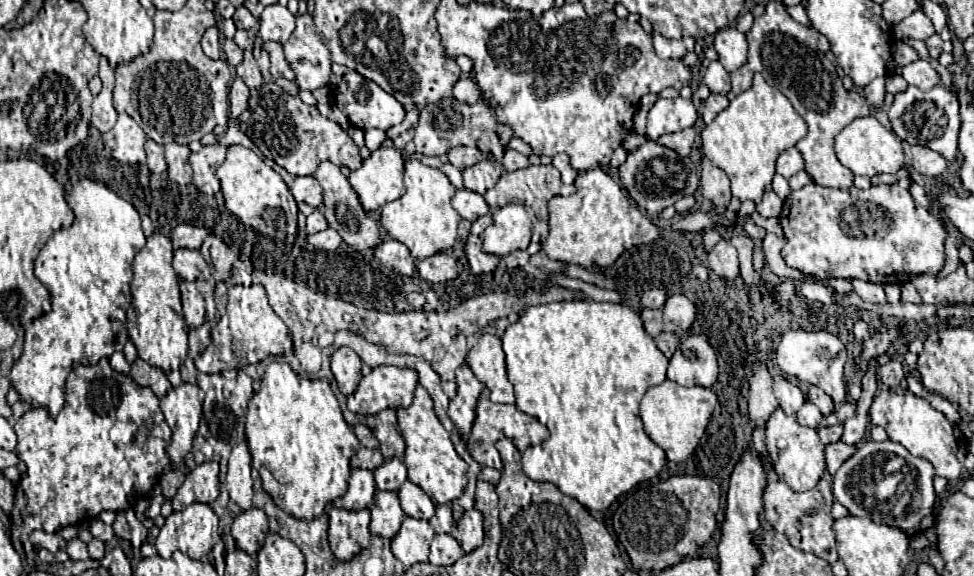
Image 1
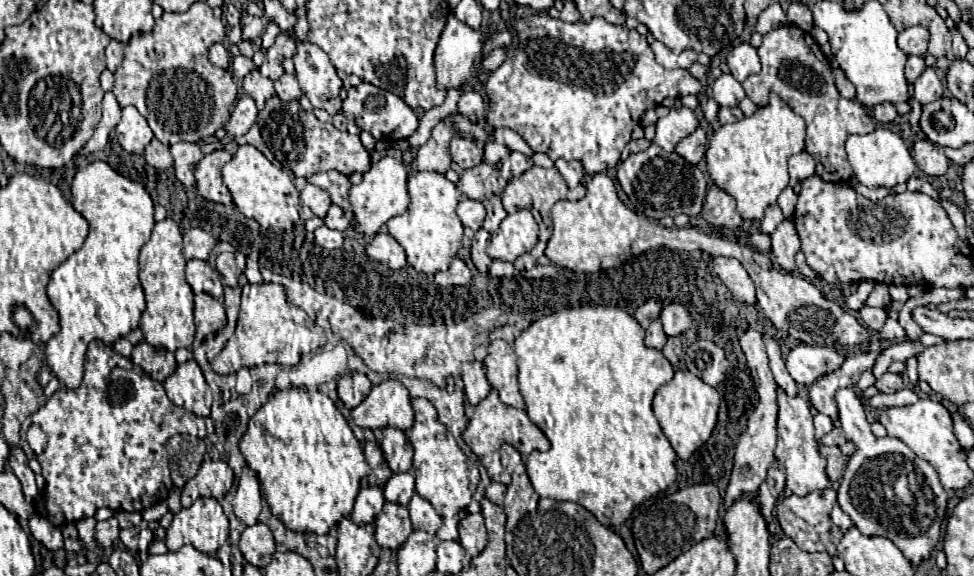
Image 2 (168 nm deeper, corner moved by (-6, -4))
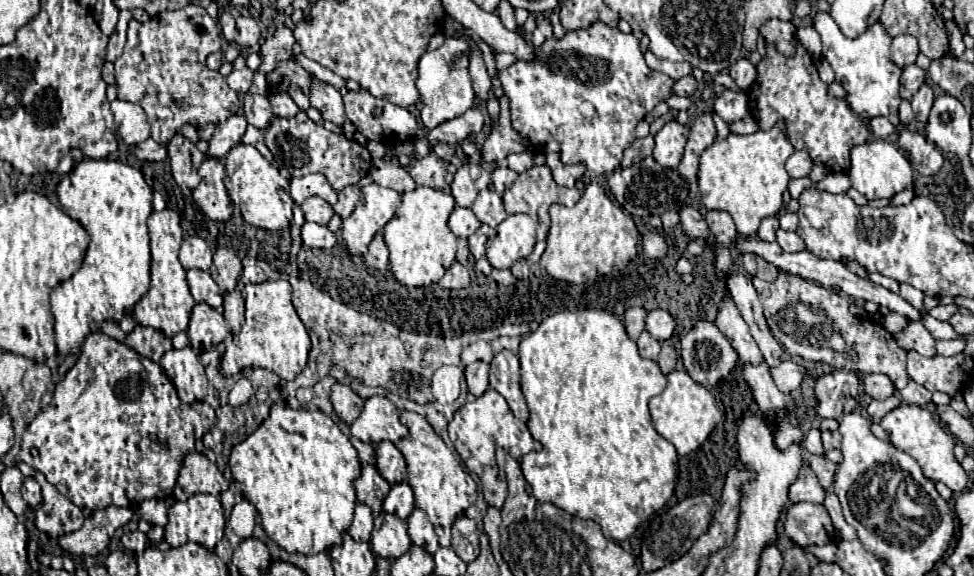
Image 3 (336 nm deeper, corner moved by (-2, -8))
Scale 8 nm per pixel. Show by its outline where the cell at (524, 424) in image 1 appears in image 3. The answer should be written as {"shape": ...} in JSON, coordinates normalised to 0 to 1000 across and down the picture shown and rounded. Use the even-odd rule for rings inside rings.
{"shape":[[[501,674],[493,691],[487,691],[483,698],[478,698],[472,708],[472,715],[468,715],[466,729],[460,736],[460,750],[462,750],[462,764],[466,767],[470,788],[476,799],[476,806],[480,809],[480,816],[487,816],[491,823],[491,830],[495,833],[495,854],[497,854],[499,872],[503,878],[509,878],[509,882],[515,882],[517,865],[520,865],[520,851],[513,847],[511,809],[509,809],[509,799],[507,799],[509,774],[515,774],[528,795],[534,795],[534,792],[538,792],[546,781],[550,781],[550,785],[556,781],[554,767],[550,767],[544,757],[541,738],[534,733],[524,715],[517,688],[511,684],[505,674]],[[509,847],[513,847],[513,851],[509,851]]]}

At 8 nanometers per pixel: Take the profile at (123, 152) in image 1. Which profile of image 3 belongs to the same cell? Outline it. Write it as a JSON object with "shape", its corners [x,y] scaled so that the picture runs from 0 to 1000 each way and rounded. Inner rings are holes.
{"shape":[[[117,174],[113,181],[113,191],[117,198],[117,208],[121,215],[121,233],[127,243],[127,250],[138,253],[154,240],[154,215],[144,184],[127,174]]]}

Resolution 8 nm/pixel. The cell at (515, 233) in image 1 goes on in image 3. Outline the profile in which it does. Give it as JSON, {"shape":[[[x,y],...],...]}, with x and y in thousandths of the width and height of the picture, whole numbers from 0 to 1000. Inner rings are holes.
{"shape":[[[526,372],[509,392],[509,410],[499,424],[499,448],[505,465],[526,465],[534,448],[540,448],[550,424],[550,389],[542,372]]]}

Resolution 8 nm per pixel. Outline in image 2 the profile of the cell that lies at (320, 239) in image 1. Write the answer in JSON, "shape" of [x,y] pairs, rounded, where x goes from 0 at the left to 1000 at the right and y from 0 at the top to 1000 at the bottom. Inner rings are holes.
{"shape":[[[337,392],[324,396],[322,410],[324,410],[324,424],[331,427],[331,431],[337,431],[337,434],[349,431],[351,420],[353,420],[353,406],[347,403],[347,399],[341,399],[341,396],[337,396]]]}

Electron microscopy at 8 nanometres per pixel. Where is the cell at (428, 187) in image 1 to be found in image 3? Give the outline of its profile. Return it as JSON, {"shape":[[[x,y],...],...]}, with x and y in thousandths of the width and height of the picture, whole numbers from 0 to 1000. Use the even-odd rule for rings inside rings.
{"shape":[[[427,323],[423,333],[413,337],[413,354],[409,358],[405,378],[394,392],[394,420],[400,434],[400,469],[409,490],[417,497],[441,497],[448,493],[460,462],[468,448],[468,410],[460,396],[460,375],[464,372],[468,351],[458,330],[448,330],[441,323]]]}

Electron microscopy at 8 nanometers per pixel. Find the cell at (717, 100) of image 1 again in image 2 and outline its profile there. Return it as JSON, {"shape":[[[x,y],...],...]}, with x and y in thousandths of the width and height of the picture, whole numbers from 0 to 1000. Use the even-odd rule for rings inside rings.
{"shape":[[[739,188],[739,198],[737,198],[739,215],[752,215],[752,212],[762,208],[762,205],[764,205],[764,198],[760,188]]]}

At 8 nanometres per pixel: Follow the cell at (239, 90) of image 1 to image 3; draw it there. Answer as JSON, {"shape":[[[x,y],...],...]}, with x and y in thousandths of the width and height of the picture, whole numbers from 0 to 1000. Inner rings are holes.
{"shape":[[[248,194],[236,201],[230,212],[222,215],[222,229],[220,240],[216,243],[216,257],[214,257],[214,271],[224,271],[230,274],[242,250],[246,250],[251,229],[253,229],[253,205]]]}

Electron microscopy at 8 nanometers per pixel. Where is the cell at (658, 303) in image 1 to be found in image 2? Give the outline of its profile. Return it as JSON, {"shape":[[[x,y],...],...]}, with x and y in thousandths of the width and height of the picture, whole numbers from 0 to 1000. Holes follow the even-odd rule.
{"shape":[[[665,521],[661,524],[659,531],[655,531],[655,538],[651,542],[651,552],[655,556],[655,563],[663,573],[667,566],[669,556],[676,556],[678,549],[678,528],[674,528],[671,521]]]}

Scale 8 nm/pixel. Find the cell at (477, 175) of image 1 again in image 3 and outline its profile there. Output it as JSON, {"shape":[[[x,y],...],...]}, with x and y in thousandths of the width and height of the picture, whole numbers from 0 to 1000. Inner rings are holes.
{"shape":[[[474,288],[470,292],[470,299],[466,302],[466,316],[462,319],[464,326],[464,340],[468,347],[470,358],[476,358],[476,361],[483,361],[489,347],[489,337],[491,337],[491,326],[483,306],[483,292],[480,288]]]}

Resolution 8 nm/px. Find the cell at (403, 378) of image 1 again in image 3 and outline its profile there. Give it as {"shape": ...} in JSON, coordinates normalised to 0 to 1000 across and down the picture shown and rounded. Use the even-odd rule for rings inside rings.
{"shape":[[[382,688],[374,698],[372,719],[359,736],[361,757],[372,767],[409,767],[419,757],[419,743],[411,733],[409,708],[396,688]]]}

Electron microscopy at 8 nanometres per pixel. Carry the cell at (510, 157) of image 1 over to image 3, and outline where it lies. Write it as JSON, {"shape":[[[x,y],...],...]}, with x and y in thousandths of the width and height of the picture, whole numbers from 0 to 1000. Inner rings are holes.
{"shape":[[[509,292],[505,299],[505,323],[511,337],[515,337],[520,326],[524,326],[524,319],[530,313],[530,299],[524,292]]]}

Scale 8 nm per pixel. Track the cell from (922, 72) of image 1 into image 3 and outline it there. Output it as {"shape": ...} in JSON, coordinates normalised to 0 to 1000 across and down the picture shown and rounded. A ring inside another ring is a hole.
{"shape":[[[953,146],[945,149],[945,156],[936,170],[936,191],[938,191],[943,212],[951,212],[953,208],[957,181],[959,181],[959,160],[957,160],[957,153]]]}

